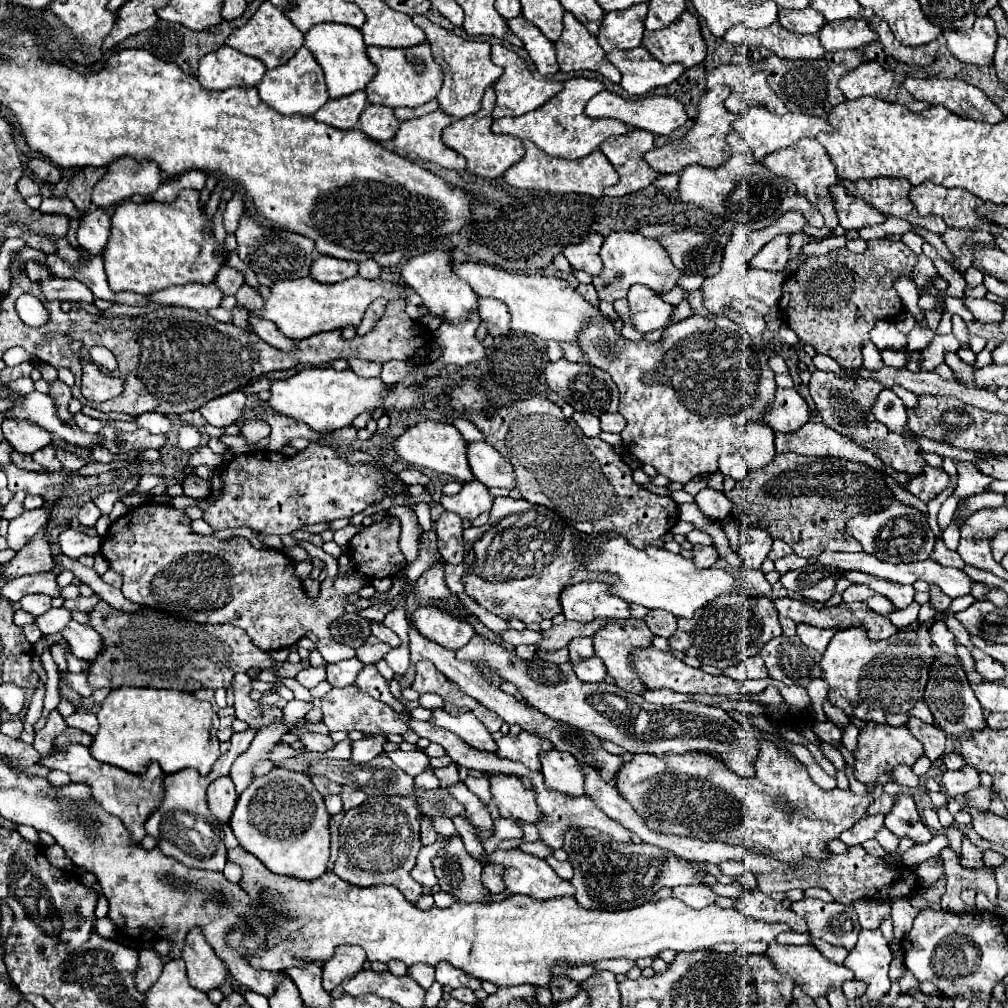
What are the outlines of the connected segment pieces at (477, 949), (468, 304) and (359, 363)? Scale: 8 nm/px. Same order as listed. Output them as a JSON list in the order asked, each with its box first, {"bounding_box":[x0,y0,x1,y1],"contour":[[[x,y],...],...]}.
[{"bounding_box":[228,848,790,986],"contour":[[[236,848],[228,852],[228,858],[232,862],[238,862],[244,870],[244,878],[240,886],[252,896],[252,900],[258,904],[262,888],[268,888],[276,892],[278,902],[276,910],[282,914],[282,918],[288,918],[288,926],[282,928],[280,934],[272,932],[272,926],[268,926],[268,946],[264,952],[256,952],[250,960],[252,966],[264,968],[264,970],[286,970],[294,964],[300,964],[300,960],[316,960],[326,962],[334,950],[342,944],[356,944],[362,946],[366,952],[366,958],[370,962],[390,962],[390,960],[402,960],[406,966],[412,964],[432,964],[448,962],[454,968],[464,970],[470,976],[476,976],[480,980],[490,980],[496,986],[516,986],[516,984],[538,984],[538,986],[550,986],[550,966],[554,966],[558,960],[574,962],[576,966],[606,960],[606,958],[646,958],[656,956],[660,950],[670,948],[674,952],[694,952],[694,950],[706,950],[712,948],[718,942],[732,942],[736,946],[748,942],[748,940],[764,940],[772,942],[776,934],[788,932],[790,928],[786,924],[768,924],[754,920],[750,916],[744,916],[742,912],[724,910],[716,904],[694,910],[688,908],[684,902],[676,898],[666,898],[660,902],[646,902],[638,908],[620,910],[620,912],[608,912],[608,910],[586,910],[580,904],[576,904],[574,896],[560,896],[552,900],[536,900],[524,894],[516,894],[510,898],[504,898],[500,902],[492,904],[454,904],[450,908],[432,908],[430,912],[424,912],[410,904],[402,892],[396,886],[372,886],[372,888],[356,888],[348,884],[346,880],[340,880],[332,872],[324,872],[320,878],[308,882],[294,876],[278,876],[272,874],[254,854]]]},{"bounding_box":[400,250,478,322],"contour":[[[430,250],[424,252],[420,256],[410,258],[402,270],[400,270],[404,282],[414,288],[420,298],[424,300],[424,306],[428,308],[430,314],[434,316],[444,316],[444,320],[448,322],[462,322],[468,318],[468,314],[472,310],[478,308],[478,296],[474,294],[474,290],[452,270],[450,264],[450,256],[444,250]]]},{"bounding_box":[348,358,382,378],"contour":[[[350,358],[348,364],[356,374],[366,376],[366,378],[380,376],[380,370],[382,370],[382,364],[378,364],[378,362],[364,362],[364,360],[356,360],[356,358]]]}]

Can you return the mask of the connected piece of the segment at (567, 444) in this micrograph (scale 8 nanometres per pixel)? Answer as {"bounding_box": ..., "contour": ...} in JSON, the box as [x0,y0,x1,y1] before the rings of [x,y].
{"bounding_box":[452,378,678,548],"contour":[[[464,378],[460,384],[454,386],[452,404],[456,410],[466,410],[470,422],[486,434],[486,442],[492,444],[506,460],[510,460],[516,470],[516,488],[522,492],[522,498],[554,510],[574,530],[582,534],[618,532],[628,538],[636,548],[646,548],[646,544],[662,546],[662,536],[670,532],[670,528],[678,522],[678,504],[670,496],[654,496],[652,492],[638,486],[632,480],[632,468],[622,462],[622,458],[612,450],[612,446],[608,446],[600,438],[584,436],[584,432],[576,428],[576,422],[566,418],[562,410],[544,396],[532,396],[522,402],[514,402],[512,406],[498,410],[492,418],[484,418],[482,410],[488,406],[486,392],[480,390],[474,380]]]}

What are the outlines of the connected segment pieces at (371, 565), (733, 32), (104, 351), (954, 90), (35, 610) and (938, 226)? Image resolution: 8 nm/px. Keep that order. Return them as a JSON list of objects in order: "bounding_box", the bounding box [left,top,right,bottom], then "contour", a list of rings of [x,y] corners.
[{"bounding_box":[350,516,406,578],"contour":[[[384,516],[380,522],[366,526],[350,544],[350,556],[356,560],[356,570],[368,578],[394,578],[406,566],[398,546],[400,520]]]},{"bounding_box":[724,22,824,60],"contour":[[[778,22],[762,30],[752,30],[744,24],[736,24],[724,34],[724,40],[750,46],[764,46],[776,56],[788,60],[820,60],[824,56],[824,48],[816,34],[792,34],[784,30]]]},{"bounding_box":[90,346,116,372],"contour":[[[102,346],[92,348],[92,350],[90,350],[90,358],[92,358],[94,364],[108,368],[108,372],[116,370],[116,358],[114,358],[114,354],[112,354],[108,348],[102,348]]]},{"bounding_box":[904,78,1004,124],"contour":[[[906,78],[904,88],[916,100],[924,100],[928,104],[942,104],[944,108],[962,118],[982,120],[988,124],[1004,120],[1000,108],[992,100],[988,100],[982,90],[978,90],[972,84],[966,84],[964,80]]]},{"bounding_box":[20,594,52,616],"contour":[[[28,594],[28,596],[24,596],[20,600],[22,610],[30,612],[32,616],[42,616],[44,612],[48,612],[50,610],[50,602],[52,602],[52,598],[44,596],[44,594]]]},{"bounding_box":[842,178,948,234],"contour":[[[870,178],[870,180],[858,180],[858,182],[848,180],[842,184],[852,196],[866,200],[886,216],[902,218],[912,226],[920,226],[936,234],[942,234],[948,228],[944,220],[940,220],[940,216],[920,216],[916,212],[914,204],[908,198],[912,184],[908,184],[908,180],[904,178]]]}]

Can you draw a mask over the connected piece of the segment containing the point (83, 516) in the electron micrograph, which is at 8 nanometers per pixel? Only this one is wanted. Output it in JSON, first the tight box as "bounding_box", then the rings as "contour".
{"bounding_box":[78,502,100,526],"contour":[[[84,502],[80,512],[78,512],[78,520],[84,524],[84,526],[94,526],[96,520],[100,518],[100,510],[96,508],[94,502]]]}

